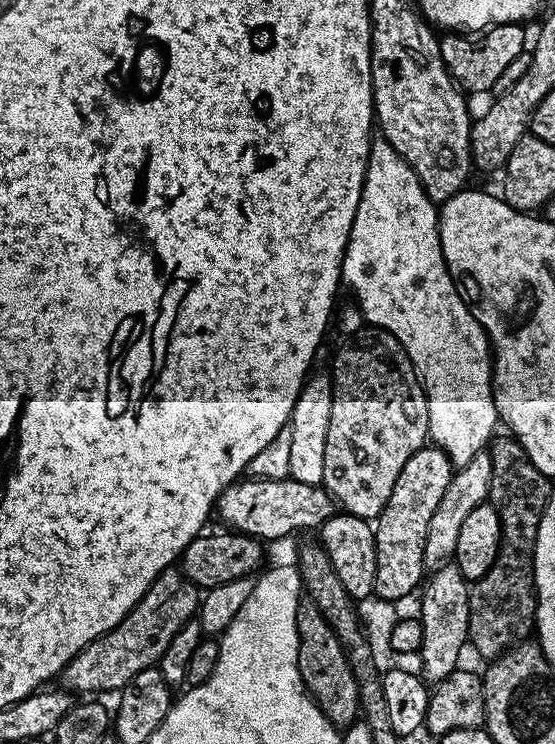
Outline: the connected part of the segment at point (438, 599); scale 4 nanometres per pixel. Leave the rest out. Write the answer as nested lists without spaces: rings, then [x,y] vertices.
[[[454,562],[440,565],[423,581],[422,591],[419,593],[421,596],[418,619],[424,634],[419,654],[423,668],[422,676],[425,681],[435,682],[456,671],[455,662],[457,661],[458,650],[469,641],[469,587],[469,581],[464,579],[460,567]]]

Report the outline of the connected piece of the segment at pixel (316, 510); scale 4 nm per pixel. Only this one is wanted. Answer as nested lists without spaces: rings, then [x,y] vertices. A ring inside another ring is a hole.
[[[246,478],[224,488],[216,503],[216,514],[233,531],[269,542],[284,538],[296,530],[319,529],[336,514],[336,503],[321,485],[302,483],[291,478]]]

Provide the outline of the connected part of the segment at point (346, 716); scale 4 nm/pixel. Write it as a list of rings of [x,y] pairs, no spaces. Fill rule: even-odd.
[[[307,598],[301,599],[296,621],[300,635],[298,674],[302,674],[305,690],[332,724],[347,726],[357,723],[361,715],[360,684],[356,681],[350,662],[342,650],[342,642],[338,642],[338,634],[334,634],[330,622],[326,622],[326,614],[322,614],[316,603]]]

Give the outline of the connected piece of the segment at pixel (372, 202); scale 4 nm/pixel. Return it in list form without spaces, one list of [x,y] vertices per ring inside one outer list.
[[[383,138],[373,139],[368,150],[368,164],[364,168],[364,185],[360,191],[360,201],[358,202],[358,210],[354,214],[352,229],[348,235],[348,245],[344,251],[344,261],[340,267],[340,275],[343,287],[345,289],[348,287],[352,291],[353,297],[351,299],[360,309],[365,321],[369,325],[384,329],[394,338],[398,338],[398,342],[404,347],[408,357],[412,359],[412,365],[415,366],[423,383],[424,392],[428,395],[429,441],[435,447],[441,448],[450,458],[453,467],[456,468],[461,468],[470,462],[470,458],[474,458],[475,455],[485,451],[497,431],[497,429],[495,430],[496,424],[498,425],[496,407],[492,397],[492,349],[488,342],[488,335],[484,333],[484,328],[474,318],[471,310],[468,309],[466,301],[458,294],[456,284],[453,282],[450,270],[444,261],[442,246],[440,245],[440,218],[437,205],[426,194],[418,174],[414,174],[412,167],[398,154],[398,150],[394,150],[394,146],[390,146],[390,142]]]

